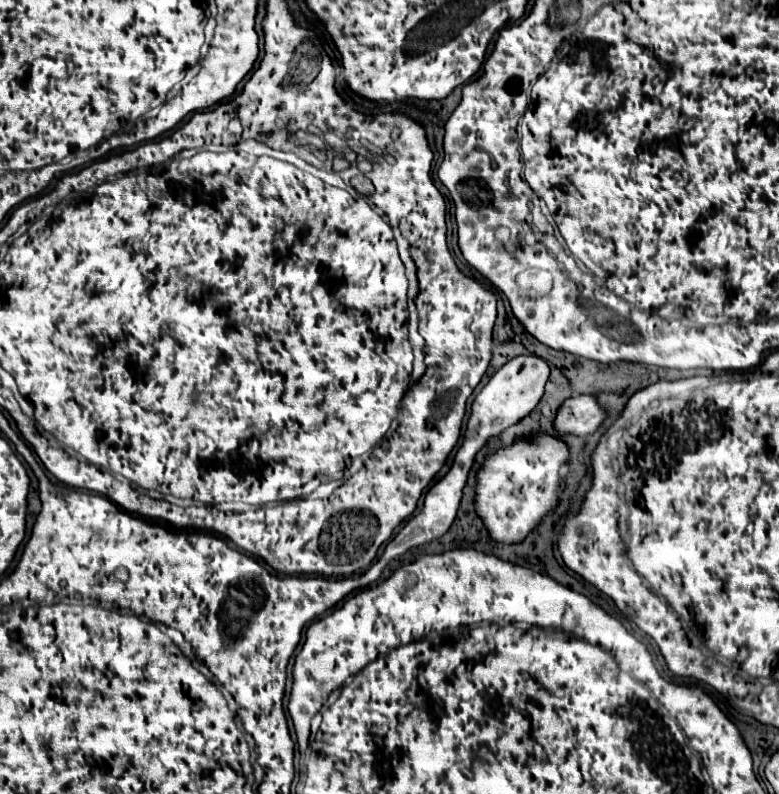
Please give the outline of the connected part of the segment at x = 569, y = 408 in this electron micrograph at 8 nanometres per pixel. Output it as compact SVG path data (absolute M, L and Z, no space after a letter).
M581 394L571 396L561 404L553 420L553 428L559 438L563 436L585 438L601 426L603 418L605 410L597 404L597 400L589 394Z

